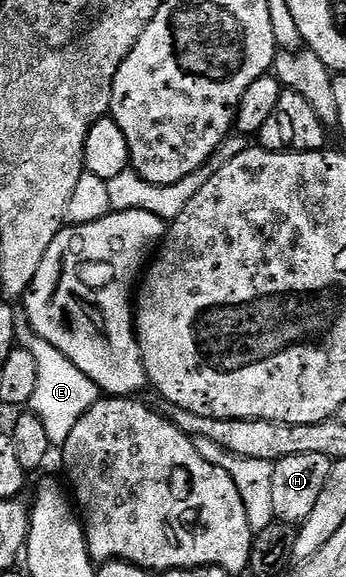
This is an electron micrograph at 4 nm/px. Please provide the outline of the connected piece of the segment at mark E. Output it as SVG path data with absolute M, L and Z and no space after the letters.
M20 324L17 337L22 348L28 349L33 359L37 359L37 391L33 391L30 412L35 413L41 423L45 423L51 446L62 447L65 439L69 439L73 427L77 427L77 419L81 419L81 415L85 415L89 407L101 400L101 390L93 383L93 379L89 379L89 375L85 375L85 371L77 371L75 364L69 363L69 359L61 355L61 351L57 351L53 343L36 335L30 325Z

